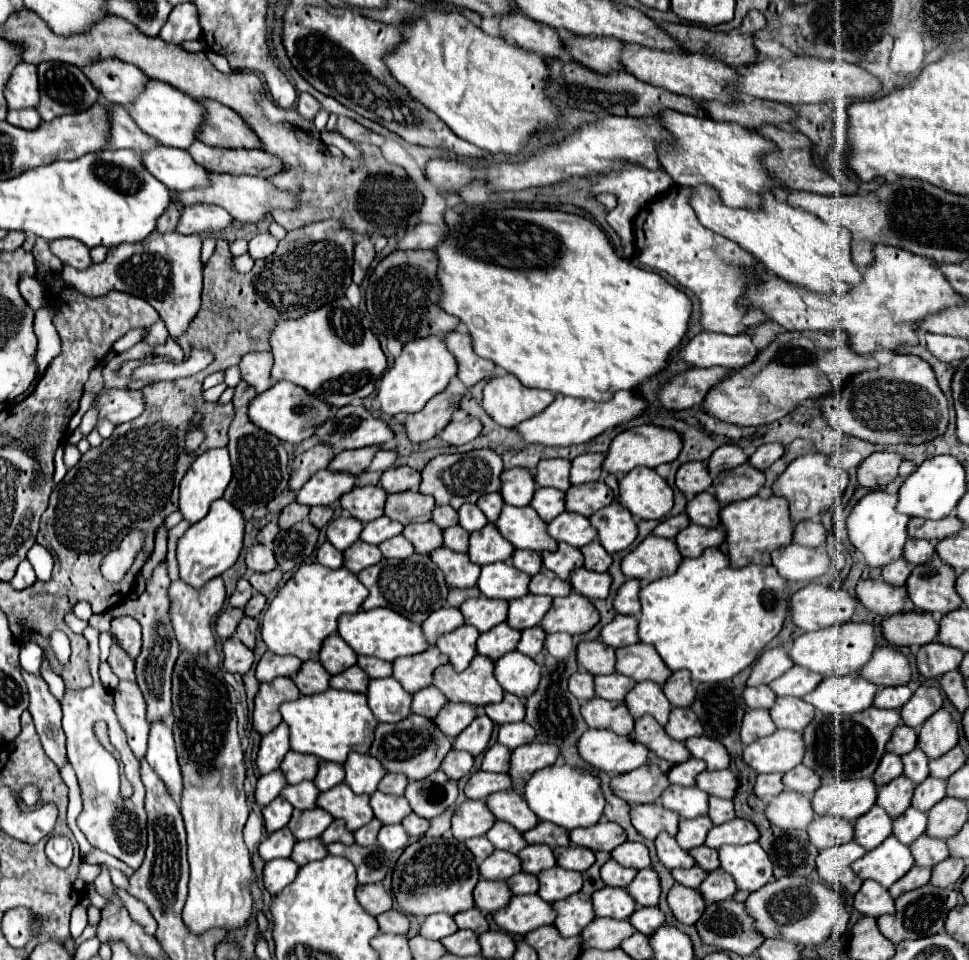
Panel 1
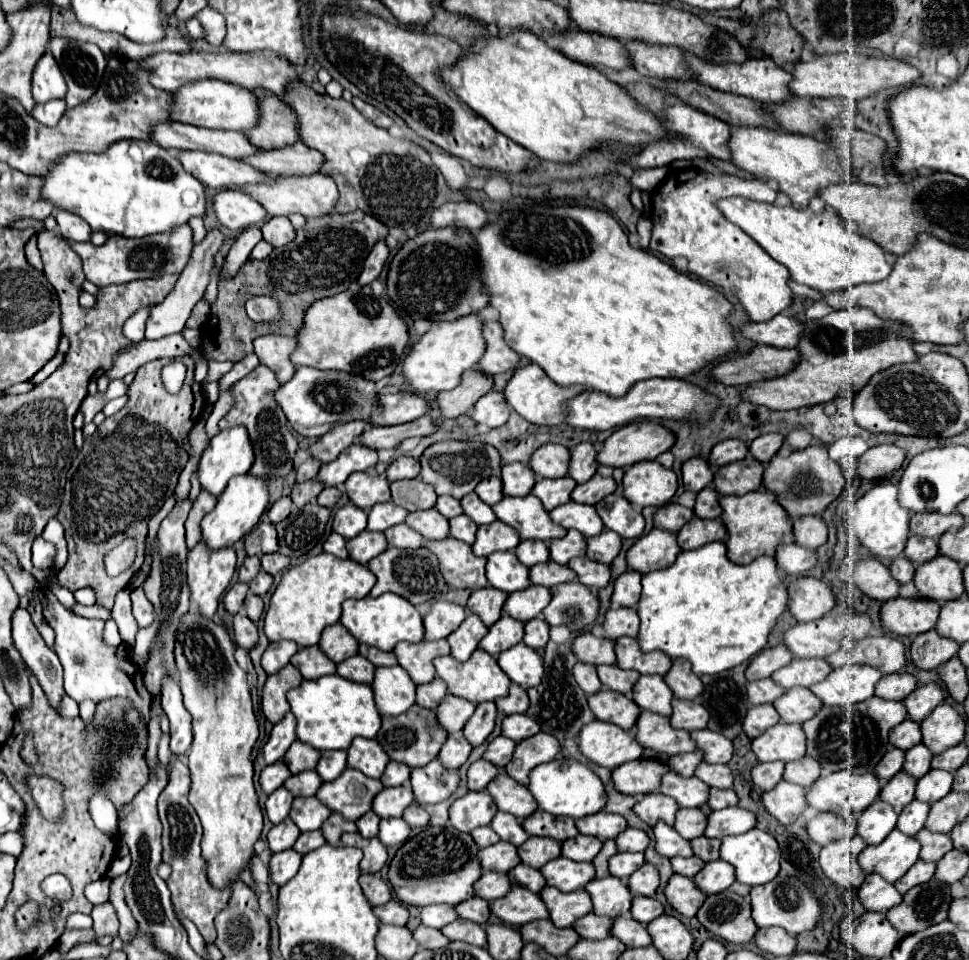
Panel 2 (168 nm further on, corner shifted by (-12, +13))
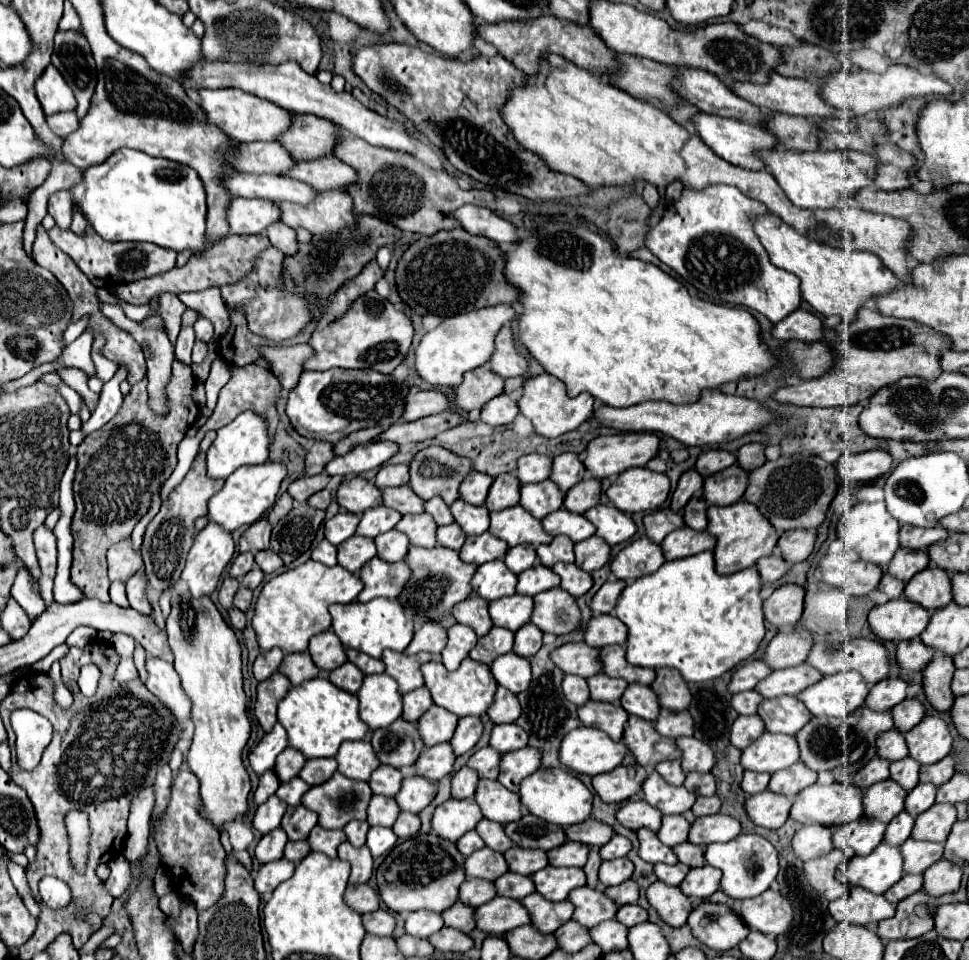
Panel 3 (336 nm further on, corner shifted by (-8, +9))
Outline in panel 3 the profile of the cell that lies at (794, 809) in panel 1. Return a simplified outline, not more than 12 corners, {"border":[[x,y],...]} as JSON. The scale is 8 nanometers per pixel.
{"border":[[764,790],[744,802],[748,818],[764,828],[788,820],[792,800]]}

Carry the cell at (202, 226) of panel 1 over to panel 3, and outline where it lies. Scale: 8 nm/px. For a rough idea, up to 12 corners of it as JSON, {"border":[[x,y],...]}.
{"border":[[234,198],[228,206],[232,234],[264,234],[280,220],[268,200]]}

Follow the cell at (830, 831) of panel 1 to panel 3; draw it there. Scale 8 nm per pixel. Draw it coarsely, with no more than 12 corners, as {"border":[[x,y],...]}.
{"border":[[802,826],[792,838],[796,858],[808,862],[834,848],[832,828]]}

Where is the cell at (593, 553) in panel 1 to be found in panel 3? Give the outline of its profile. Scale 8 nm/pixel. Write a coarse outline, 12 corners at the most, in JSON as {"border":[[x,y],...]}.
{"border":[[598,538],[574,544],[576,566],[594,572],[608,564],[610,546]]}

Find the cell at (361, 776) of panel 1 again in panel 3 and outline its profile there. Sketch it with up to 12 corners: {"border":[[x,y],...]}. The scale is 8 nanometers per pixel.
{"border":[[344,742],[338,772],[368,780],[380,766],[370,742]]}

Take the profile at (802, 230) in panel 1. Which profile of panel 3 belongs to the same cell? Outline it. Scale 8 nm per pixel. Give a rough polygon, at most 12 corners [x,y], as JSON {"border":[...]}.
{"border":[[754,220],[770,262],[800,278],[822,316],[854,322],[898,278],[870,252],[812,242]]}

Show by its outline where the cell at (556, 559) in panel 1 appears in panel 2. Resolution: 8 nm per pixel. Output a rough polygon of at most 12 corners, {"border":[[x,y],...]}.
{"border":[[568,530],[550,542],[550,558],[568,564],[586,554],[586,538]]}

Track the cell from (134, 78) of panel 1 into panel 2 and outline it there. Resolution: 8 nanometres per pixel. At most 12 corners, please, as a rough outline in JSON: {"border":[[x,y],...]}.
{"border":[[160,52],[136,60],[152,86],[216,78],[282,94],[298,80],[276,52]]}

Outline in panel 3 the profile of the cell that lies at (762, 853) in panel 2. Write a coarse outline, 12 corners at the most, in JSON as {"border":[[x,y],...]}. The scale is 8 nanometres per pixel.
{"border":[[758,834],[708,844],[734,900],[762,894],[778,876],[778,852]]}

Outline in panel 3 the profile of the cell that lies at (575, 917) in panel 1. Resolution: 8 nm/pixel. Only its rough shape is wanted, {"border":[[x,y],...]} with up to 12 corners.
{"border":[[538,892],[522,904],[542,934],[556,932],[574,912],[570,900],[550,902]]}

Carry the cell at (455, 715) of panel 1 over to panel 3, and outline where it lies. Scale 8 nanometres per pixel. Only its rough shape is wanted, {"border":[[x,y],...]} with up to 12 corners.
{"border":[[430,706],[418,720],[424,746],[448,742],[456,714]]}

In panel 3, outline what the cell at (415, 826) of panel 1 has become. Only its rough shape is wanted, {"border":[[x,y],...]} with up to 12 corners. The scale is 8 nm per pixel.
{"border":[[400,812],[394,834],[408,840],[418,834],[420,818],[416,814]]}

